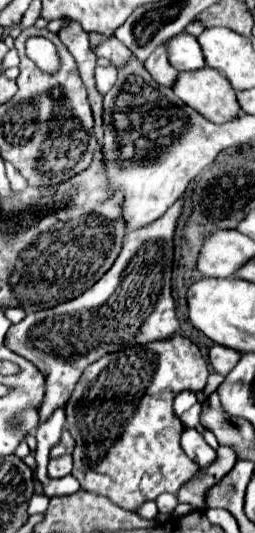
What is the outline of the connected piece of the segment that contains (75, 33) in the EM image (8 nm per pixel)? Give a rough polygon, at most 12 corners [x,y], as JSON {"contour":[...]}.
{"contour":[[75,20],[65,24],[61,42],[73,54],[89,92],[95,124],[101,126],[101,100],[93,70],[97,56],[87,32]]}

